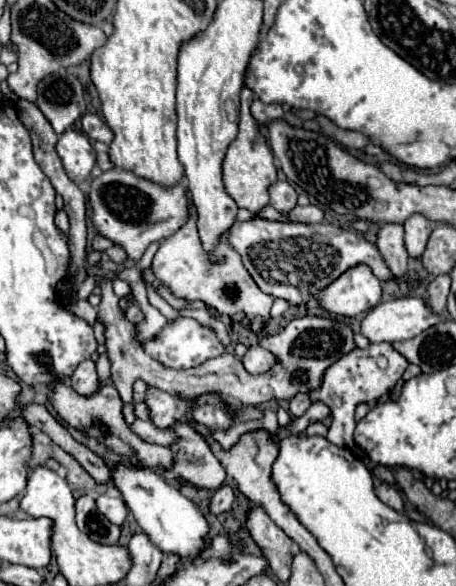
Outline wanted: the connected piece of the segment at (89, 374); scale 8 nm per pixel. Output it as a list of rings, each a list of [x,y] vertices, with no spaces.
[[[91,359],[79,363],[79,367],[73,371],[69,377],[69,385],[79,393],[79,395],[93,395],[99,389],[99,377],[95,371],[95,363]]]

